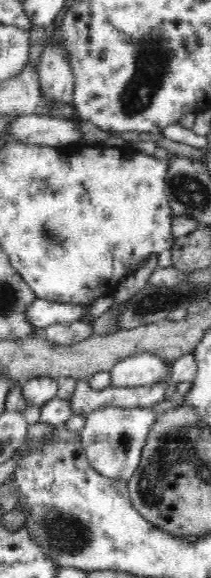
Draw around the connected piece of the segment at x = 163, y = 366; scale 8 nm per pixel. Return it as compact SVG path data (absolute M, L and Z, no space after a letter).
M137 353L113 365L108 372L111 375L111 386L121 389L141 388L142 386L170 383L171 369L169 360L161 359L152 353Z

